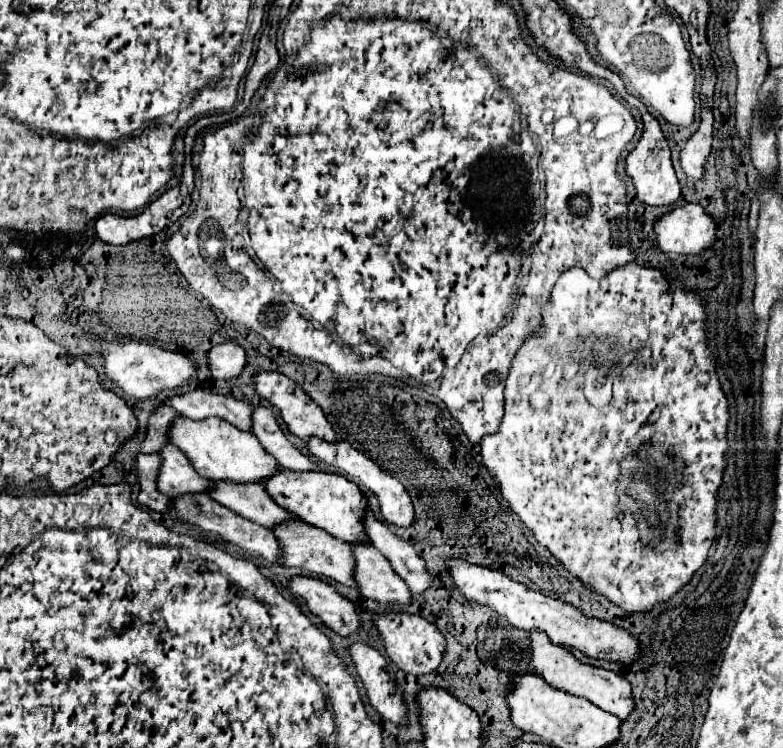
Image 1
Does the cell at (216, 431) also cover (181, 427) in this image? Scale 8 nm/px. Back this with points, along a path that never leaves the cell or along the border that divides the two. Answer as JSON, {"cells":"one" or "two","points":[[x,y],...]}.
{"cells":"one","points":[[198,433]]}

